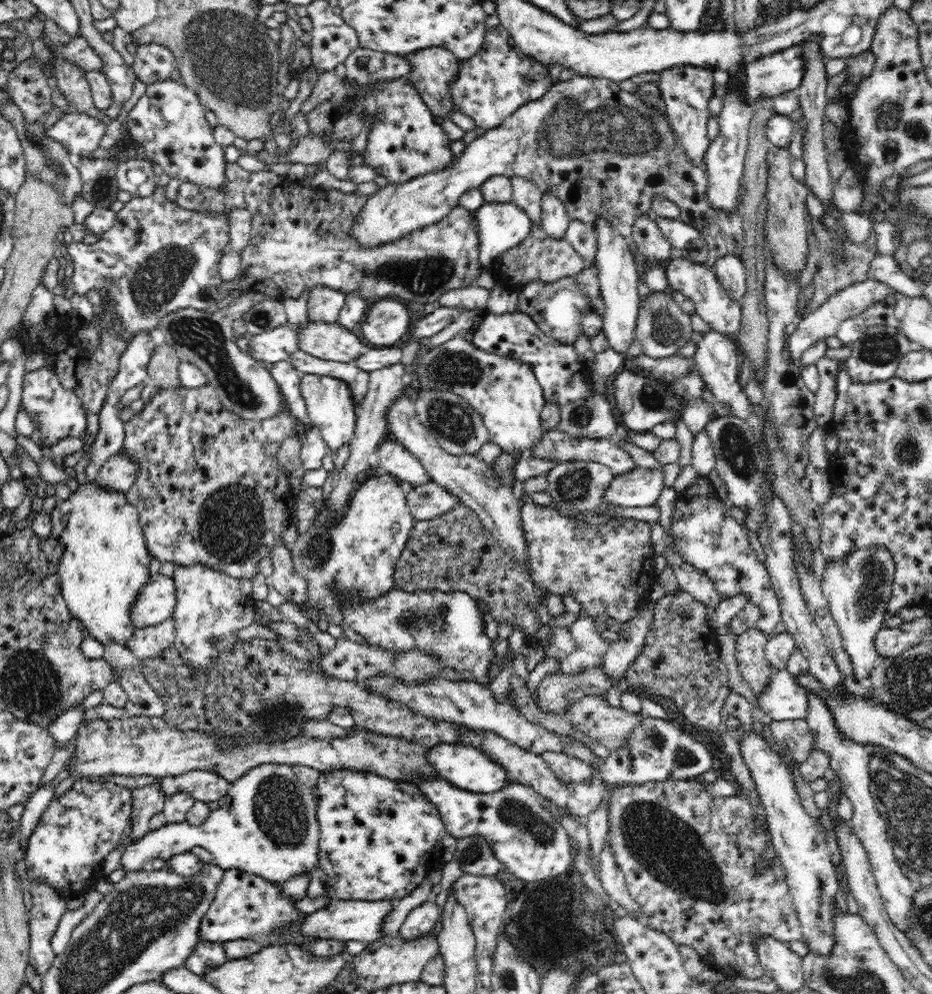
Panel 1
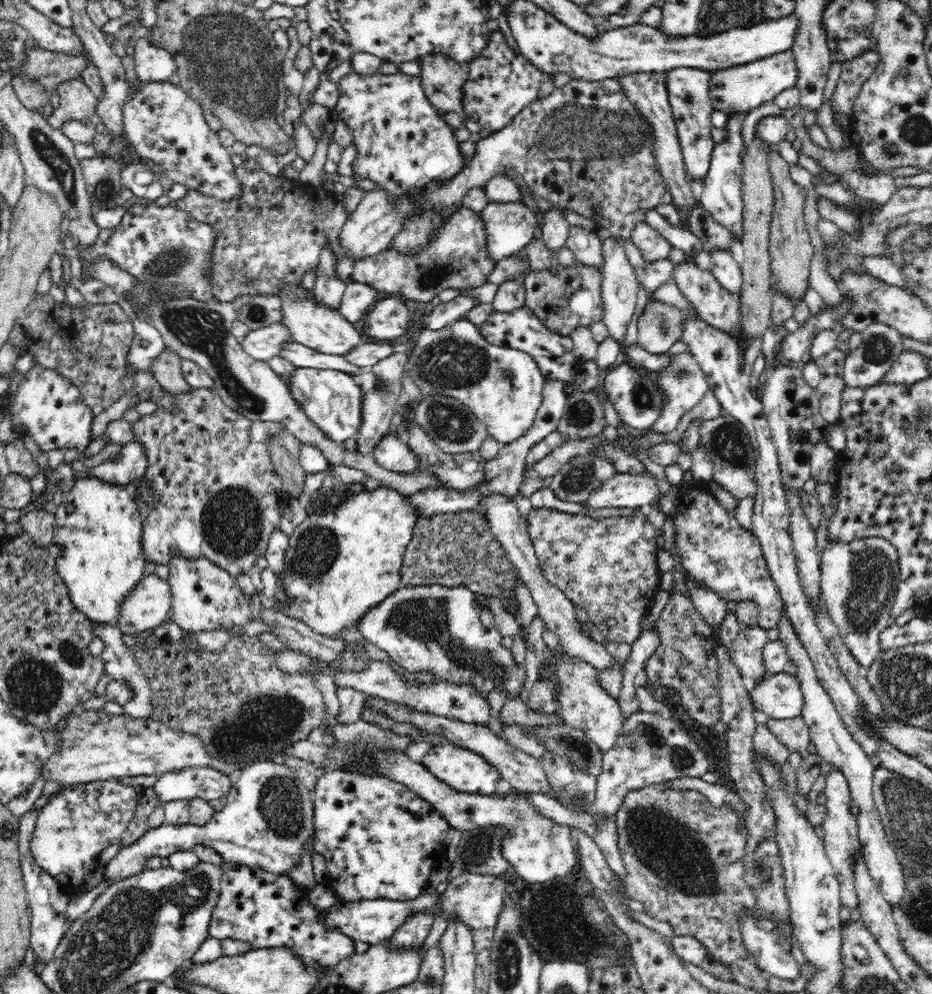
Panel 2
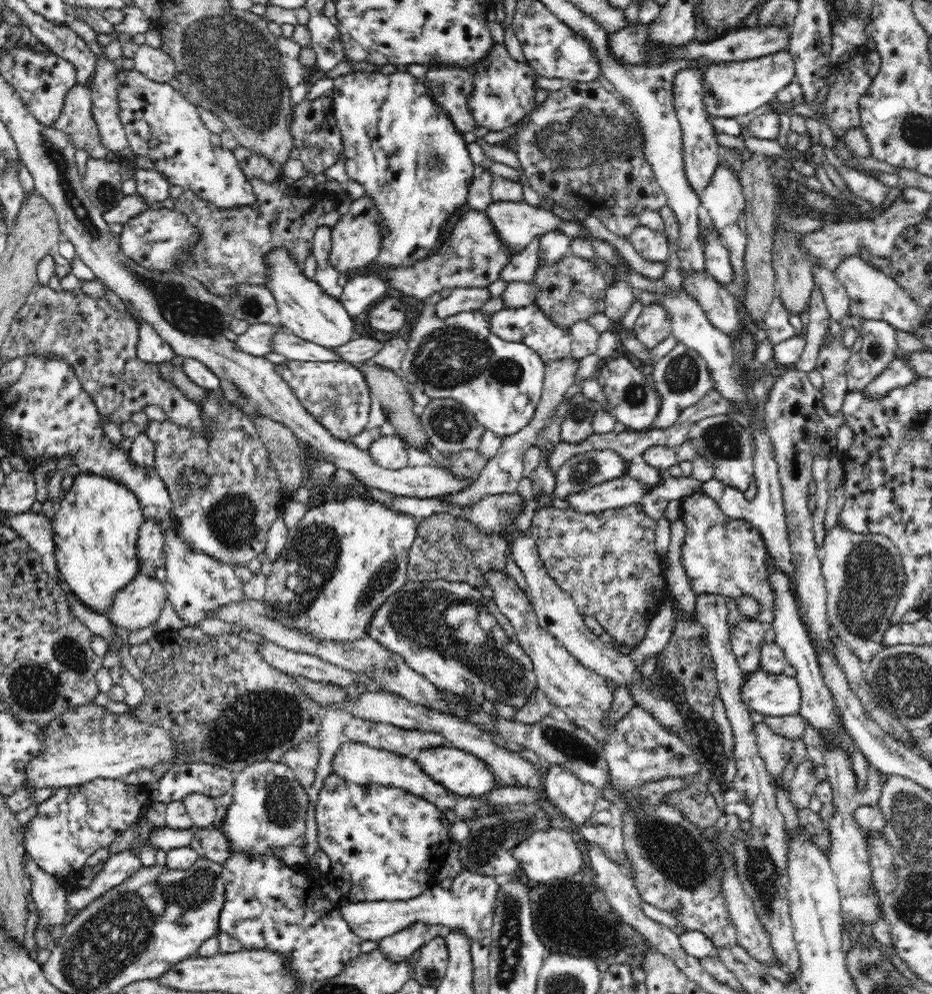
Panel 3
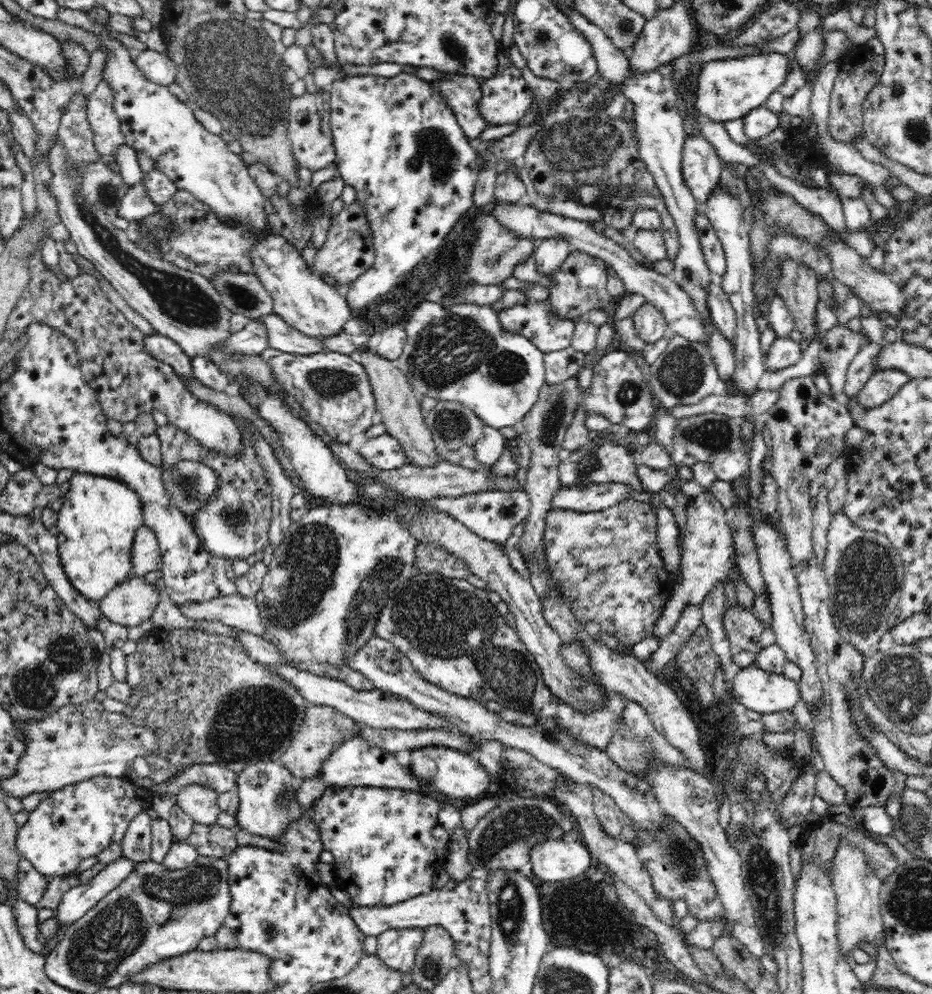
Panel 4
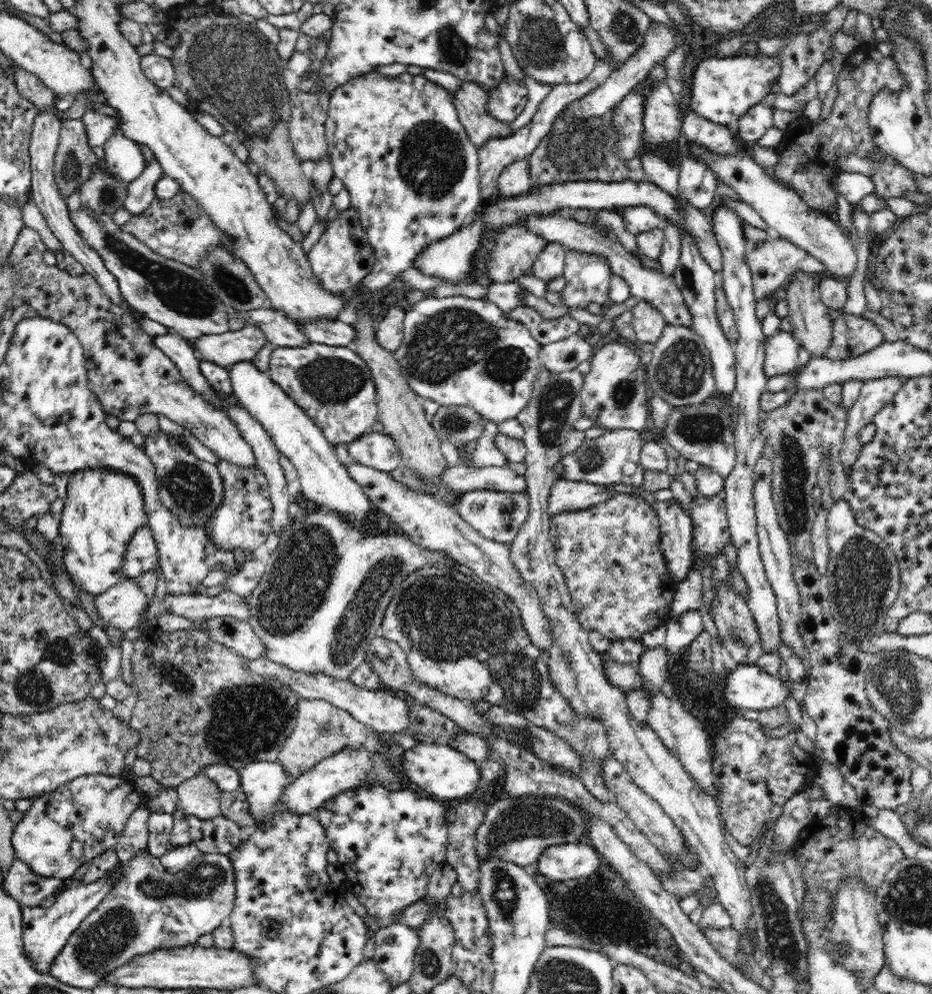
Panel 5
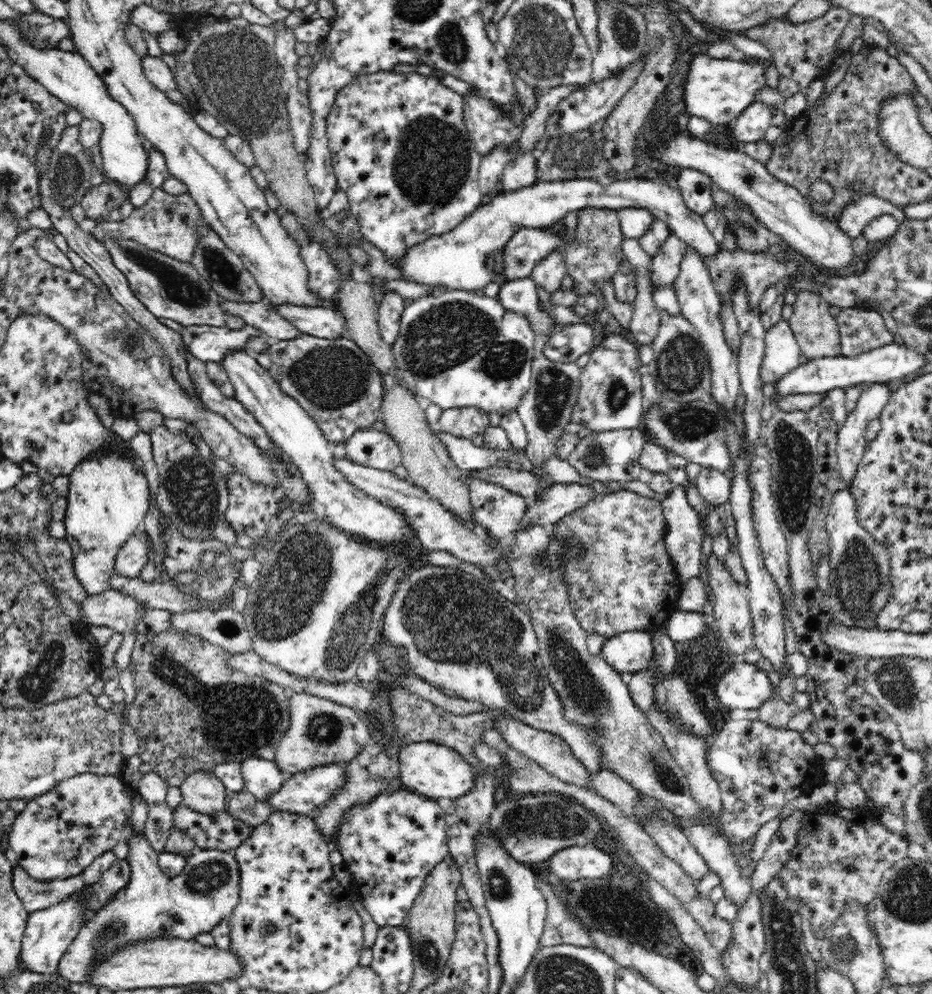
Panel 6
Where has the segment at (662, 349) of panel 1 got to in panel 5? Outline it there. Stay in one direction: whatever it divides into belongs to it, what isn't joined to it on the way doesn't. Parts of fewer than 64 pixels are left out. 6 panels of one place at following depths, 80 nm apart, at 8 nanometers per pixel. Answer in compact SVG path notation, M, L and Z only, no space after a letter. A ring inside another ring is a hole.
M638 300L638 304L631 311L638 342L656 343L667 325L663 314L652 303L642 300Z

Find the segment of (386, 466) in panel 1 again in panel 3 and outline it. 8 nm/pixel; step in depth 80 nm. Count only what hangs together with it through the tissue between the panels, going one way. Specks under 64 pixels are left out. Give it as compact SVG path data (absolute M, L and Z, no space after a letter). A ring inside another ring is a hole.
M398 435L378 438L371 444L369 452L376 465L394 471L408 468L417 460L406 453L405 442Z

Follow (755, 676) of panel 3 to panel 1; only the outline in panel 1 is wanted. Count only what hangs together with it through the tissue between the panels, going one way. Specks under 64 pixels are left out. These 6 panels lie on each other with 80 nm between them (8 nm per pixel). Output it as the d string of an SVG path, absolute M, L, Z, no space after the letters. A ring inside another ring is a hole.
M786 668L774 672L770 684L757 699L760 709L773 721L806 720L810 712L806 689L796 683L796 677Z

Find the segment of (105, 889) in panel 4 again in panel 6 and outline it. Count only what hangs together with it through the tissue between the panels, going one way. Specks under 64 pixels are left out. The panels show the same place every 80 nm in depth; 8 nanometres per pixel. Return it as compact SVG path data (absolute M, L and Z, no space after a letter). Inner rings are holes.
M78 890L66 896L59 904L29 913L19 958L22 967L39 974L57 973L62 954L72 945L83 923L90 917L86 908L87 894L83 890Z

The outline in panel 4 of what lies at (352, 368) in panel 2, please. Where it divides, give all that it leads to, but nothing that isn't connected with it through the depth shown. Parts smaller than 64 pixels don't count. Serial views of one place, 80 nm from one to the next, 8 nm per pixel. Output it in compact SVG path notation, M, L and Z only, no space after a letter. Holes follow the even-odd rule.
M272 313L261 318L269 334L269 347L281 353L292 355L313 355L327 353L328 350L320 340L308 337L298 329L292 328L280 315Z

